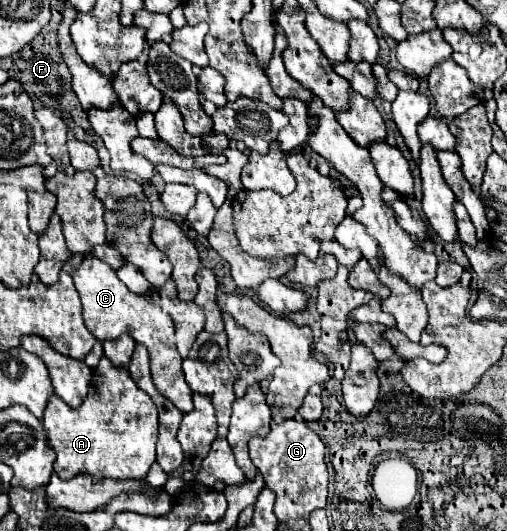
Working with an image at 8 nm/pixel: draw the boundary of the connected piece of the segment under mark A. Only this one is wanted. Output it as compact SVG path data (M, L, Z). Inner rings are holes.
M102 357L94 369L90 391L88 391L88 397L84 399L84 403L78 409L72 409L66 403L62 403L62 399L52 395L48 399L42 423L48 431L48 443L58 453L58 457L54 461L54 471L62 479L70 479L80 473L92 475L94 483L98 483L100 479L106 479L106 477L120 479L120 481L144 479L150 465L156 461L156 439L158 439L156 407L154 407L150 395L146 395L146 391L142 391L134 383L128 369L114 367L110 363L110 359L106 359L106 357Z

